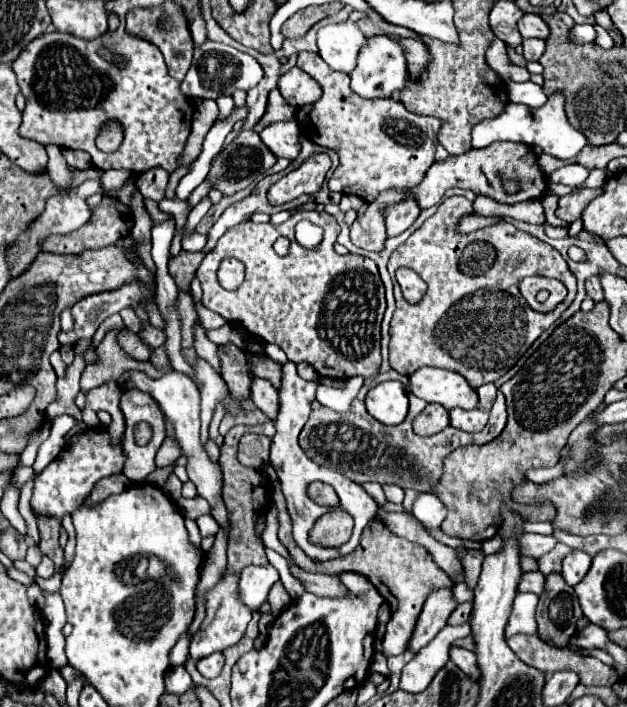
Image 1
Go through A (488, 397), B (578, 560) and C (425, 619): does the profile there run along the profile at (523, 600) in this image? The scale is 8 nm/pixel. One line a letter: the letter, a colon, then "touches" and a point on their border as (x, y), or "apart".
A: apart
B: apart
C: apart

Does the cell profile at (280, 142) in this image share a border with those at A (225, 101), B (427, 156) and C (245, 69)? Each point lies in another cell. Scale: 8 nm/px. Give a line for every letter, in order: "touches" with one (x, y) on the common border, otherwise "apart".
A: apart
B: touches (298, 125)
C: apart

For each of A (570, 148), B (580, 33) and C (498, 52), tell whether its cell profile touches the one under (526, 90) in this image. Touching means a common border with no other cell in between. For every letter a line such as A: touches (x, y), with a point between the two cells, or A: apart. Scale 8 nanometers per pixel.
A: touches (528, 104)
B: apart
C: touches (519, 82)

